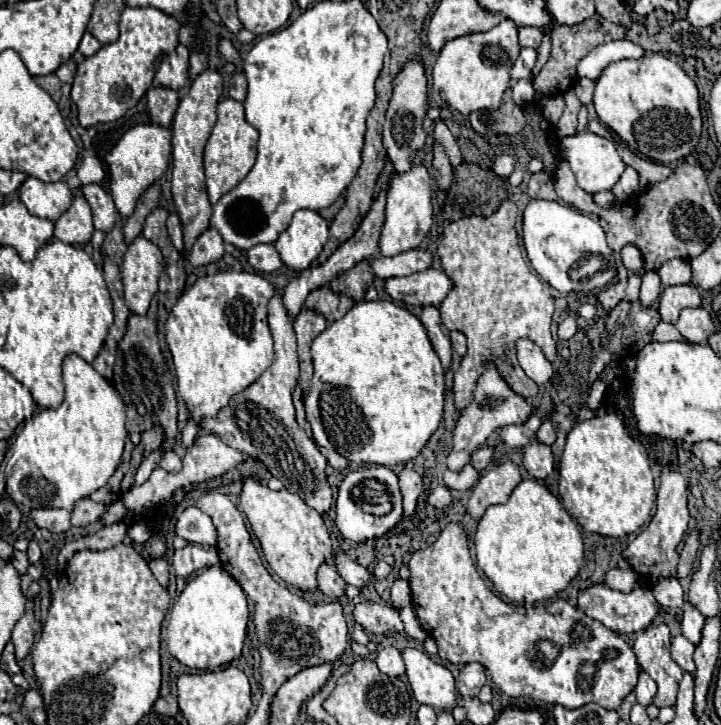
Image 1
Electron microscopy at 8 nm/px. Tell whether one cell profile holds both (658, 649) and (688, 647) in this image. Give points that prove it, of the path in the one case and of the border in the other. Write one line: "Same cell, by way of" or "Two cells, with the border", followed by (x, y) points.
Two cells, with the border (673, 638), (670, 645), (671, 657), (684, 672)

